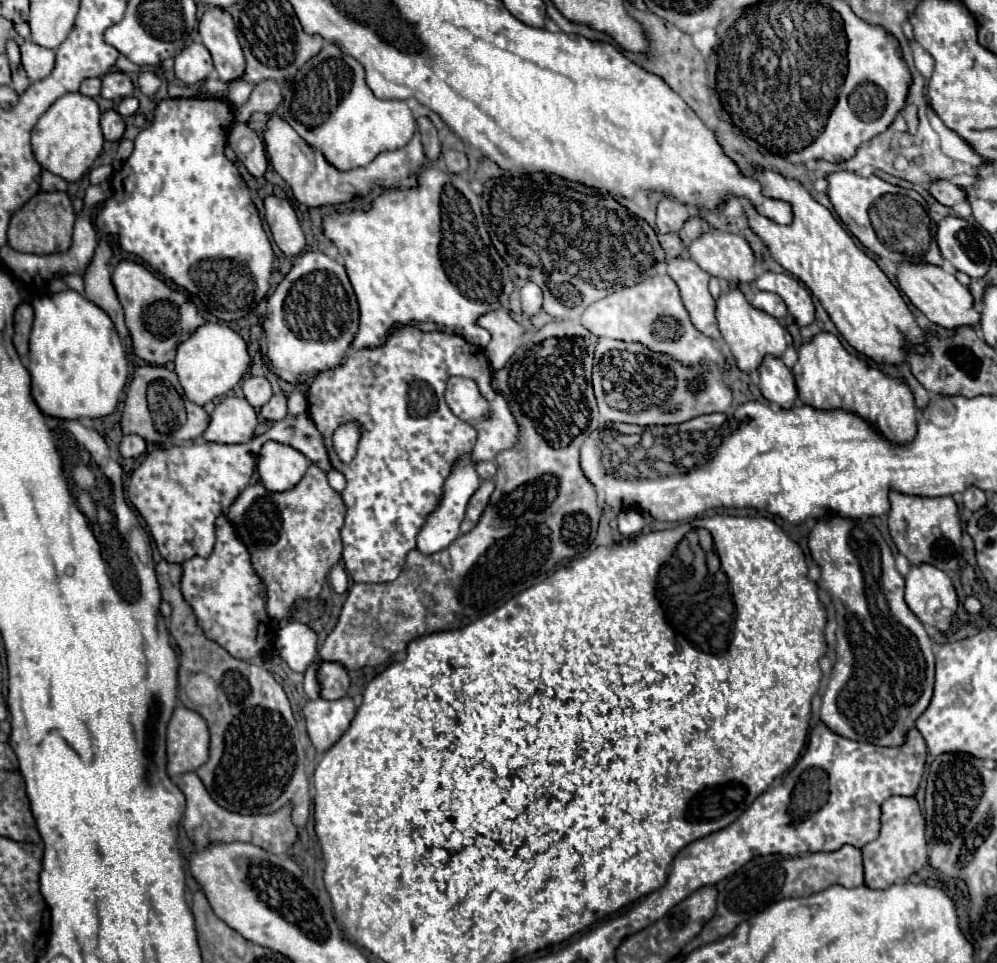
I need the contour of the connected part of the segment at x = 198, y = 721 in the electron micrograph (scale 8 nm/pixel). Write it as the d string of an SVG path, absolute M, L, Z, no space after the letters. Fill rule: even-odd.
M178 706L168 724L166 752L168 752L168 776L180 776L194 772L208 760L210 734L206 720L184 706Z

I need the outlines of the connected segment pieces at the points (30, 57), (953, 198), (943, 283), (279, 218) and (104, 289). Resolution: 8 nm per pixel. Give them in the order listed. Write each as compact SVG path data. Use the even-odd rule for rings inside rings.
M26 40L22 46L22 66L30 78L30 82L36 82L44 76L48 76L54 68L54 50L32 44L30 40Z
M936 180L936 182L932 182L930 188L928 188L928 192L930 192L940 204L944 204L944 206L954 206L954 202L964 200L964 190L958 188L958 186L954 186L954 184L948 182L948 180Z
M902 260L898 264L898 284L900 290L910 298L910 302L926 314L926 318L942 328L960 328L960 326L974 326L980 320L980 314L974 310L972 294L966 286L962 286L954 274L944 272L940 266L928 262L910 262Z
M266 196L264 216L266 216L266 222L270 226L276 246L286 256L298 256L306 246L306 238L304 238L304 232L300 228L300 222L296 218L292 204L278 196Z
M98 240L96 252L82 274L84 278L84 294L88 300L92 300L96 306L104 308L108 316L112 316L112 322L116 324L116 330L122 338L128 336L128 328L124 326L124 310L118 302L116 290L112 286L110 278L110 260L112 260L112 248L106 240Z

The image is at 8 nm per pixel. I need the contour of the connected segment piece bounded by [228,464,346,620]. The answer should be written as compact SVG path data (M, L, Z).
M310 464L304 478L286 492L268 492L260 482L248 486L228 510L228 522L236 528L236 536L250 552L250 562L256 576L266 586L266 612L274 620L288 616L292 602L298 598L316 598L322 590L326 574L342 556L340 528L344 524L346 506L338 492L328 484L326 472L318 464Z

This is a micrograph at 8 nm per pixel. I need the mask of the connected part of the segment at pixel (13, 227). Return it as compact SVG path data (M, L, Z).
M38 192L12 216L8 228L8 246L12 246L18 252L32 254L66 252L72 244L74 220L74 208L66 192Z

